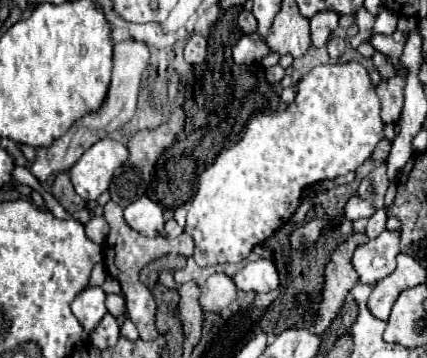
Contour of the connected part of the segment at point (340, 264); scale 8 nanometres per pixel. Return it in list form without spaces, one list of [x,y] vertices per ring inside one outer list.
[[[353,233],[345,243],[341,243],[333,251],[331,261],[327,263],[327,269],[325,269],[323,301],[321,301],[321,307],[315,317],[315,333],[317,335],[321,335],[331,325],[331,321],[337,317],[341,305],[345,303],[347,293],[359,281],[359,275],[351,265],[351,257],[353,257],[353,251],[367,241],[369,239],[365,233]]]

